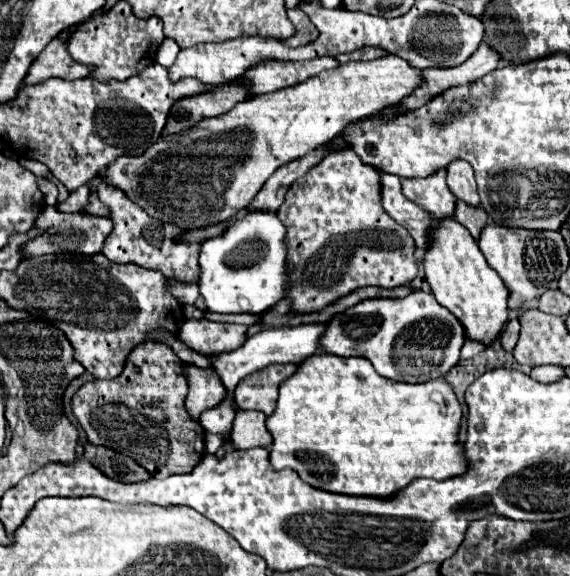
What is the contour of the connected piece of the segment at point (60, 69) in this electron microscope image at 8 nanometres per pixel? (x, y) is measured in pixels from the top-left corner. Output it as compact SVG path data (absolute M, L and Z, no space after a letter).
M51 40L51 44L47 44L47 48L35 58L35 62L31 64L27 76L25 76L25 84L39 84L45 82L49 78L63 78L63 80L77 80L77 78L87 78L91 72L89 66L75 62L69 52L65 42L61 40Z

